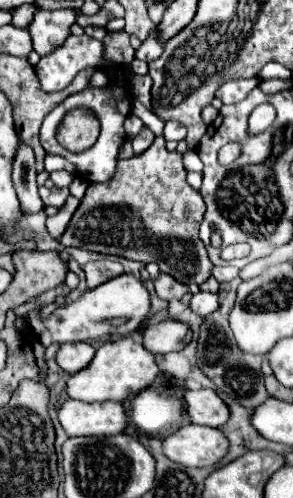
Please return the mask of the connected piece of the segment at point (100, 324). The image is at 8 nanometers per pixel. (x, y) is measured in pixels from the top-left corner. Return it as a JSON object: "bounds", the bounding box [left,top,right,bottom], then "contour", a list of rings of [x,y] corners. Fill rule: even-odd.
{"bounds":[28,273,150,343],"contour":[[[130,273],[118,275],[116,279],[98,285],[92,291],[86,291],[80,299],[58,307],[54,313],[50,313],[46,319],[40,321],[40,309],[32,309],[28,313],[28,321],[34,325],[42,325],[42,337],[50,337],[54,343],[70,343],[70,341],[88,341],[98,339],[104,335],[126,335],[130,331],[136,331],[150,309],[150,295],[140,279],[136,279]],[[112,319],[126,319],[124,325],[110,325]]]}

